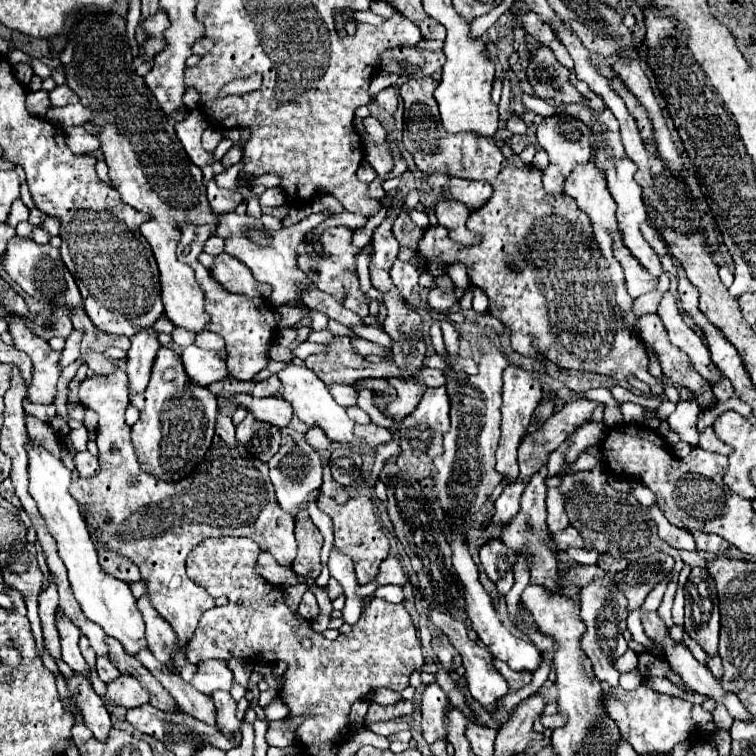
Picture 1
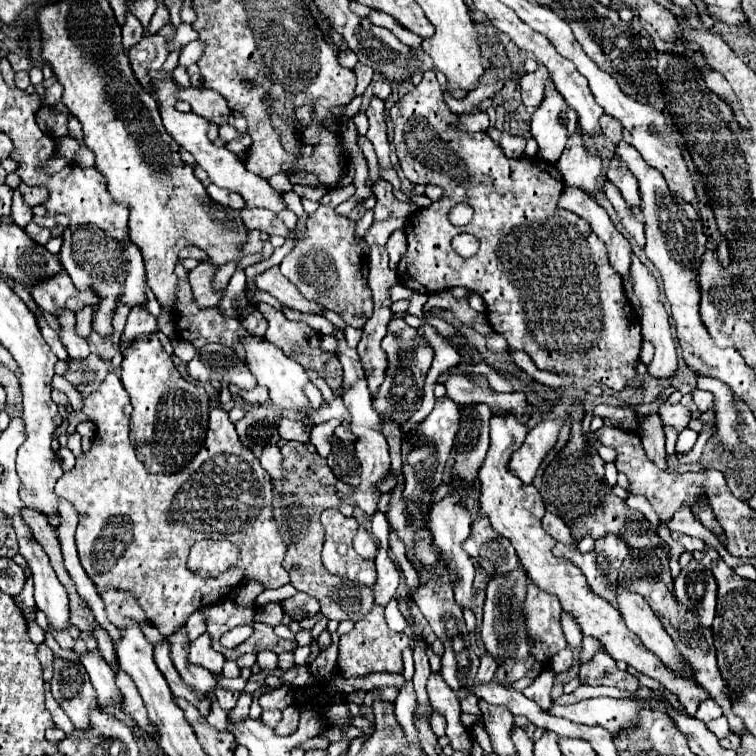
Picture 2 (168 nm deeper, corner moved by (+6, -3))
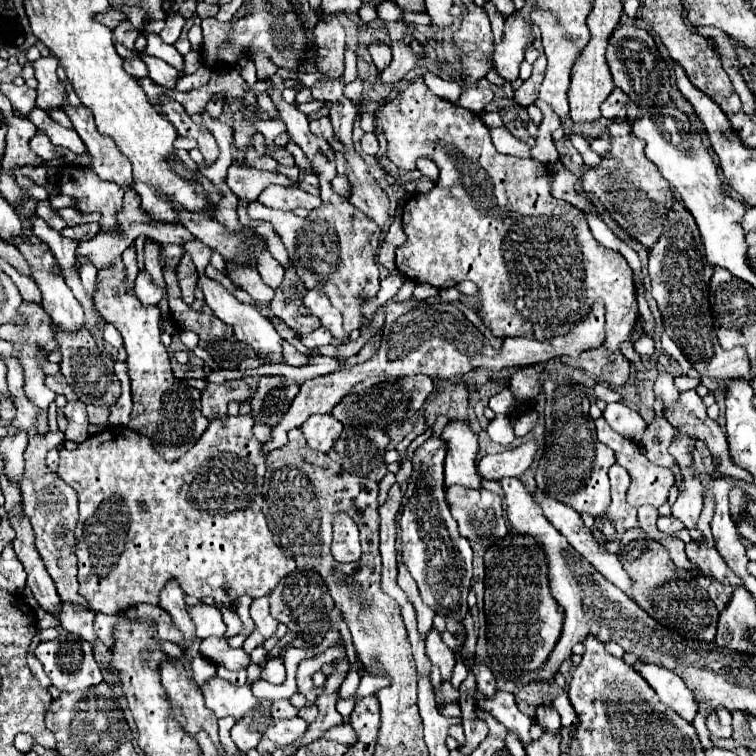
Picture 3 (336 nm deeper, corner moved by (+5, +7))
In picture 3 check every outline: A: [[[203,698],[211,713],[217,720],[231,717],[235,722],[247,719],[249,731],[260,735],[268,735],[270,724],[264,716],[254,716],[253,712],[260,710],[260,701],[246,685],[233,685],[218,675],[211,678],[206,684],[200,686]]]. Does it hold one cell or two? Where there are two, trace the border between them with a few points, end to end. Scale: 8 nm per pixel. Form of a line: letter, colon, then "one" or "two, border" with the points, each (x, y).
A: one

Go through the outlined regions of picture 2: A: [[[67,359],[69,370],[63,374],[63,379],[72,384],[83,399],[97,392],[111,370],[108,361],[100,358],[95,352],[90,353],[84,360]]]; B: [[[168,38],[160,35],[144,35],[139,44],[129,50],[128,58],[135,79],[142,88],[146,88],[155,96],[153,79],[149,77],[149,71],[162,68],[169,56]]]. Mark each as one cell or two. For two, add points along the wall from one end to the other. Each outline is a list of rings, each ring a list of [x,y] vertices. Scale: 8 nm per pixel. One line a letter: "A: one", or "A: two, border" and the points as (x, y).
A: one
B: one

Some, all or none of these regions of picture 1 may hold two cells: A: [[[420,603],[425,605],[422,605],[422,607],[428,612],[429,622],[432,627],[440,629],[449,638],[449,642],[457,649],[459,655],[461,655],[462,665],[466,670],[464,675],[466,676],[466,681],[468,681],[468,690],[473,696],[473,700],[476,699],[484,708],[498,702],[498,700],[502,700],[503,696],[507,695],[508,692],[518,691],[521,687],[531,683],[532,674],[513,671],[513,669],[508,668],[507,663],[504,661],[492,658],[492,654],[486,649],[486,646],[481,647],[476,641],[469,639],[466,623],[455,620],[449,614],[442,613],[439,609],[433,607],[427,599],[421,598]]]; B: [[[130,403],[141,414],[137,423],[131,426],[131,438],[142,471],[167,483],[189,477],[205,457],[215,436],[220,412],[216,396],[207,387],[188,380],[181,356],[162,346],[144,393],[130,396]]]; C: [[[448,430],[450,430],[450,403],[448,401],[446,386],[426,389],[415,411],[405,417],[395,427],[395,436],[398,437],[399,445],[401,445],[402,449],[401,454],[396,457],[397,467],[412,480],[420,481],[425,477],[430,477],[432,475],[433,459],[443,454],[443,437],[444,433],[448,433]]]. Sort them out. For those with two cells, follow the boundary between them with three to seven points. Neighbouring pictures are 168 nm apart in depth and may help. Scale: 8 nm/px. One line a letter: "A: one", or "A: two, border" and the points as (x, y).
A: two, border (492, 658), (491, 664), (506, 682), (508, 691)
B: one
C: one

